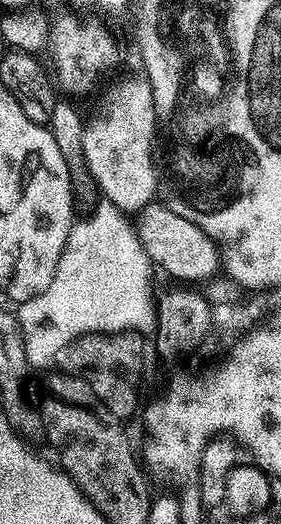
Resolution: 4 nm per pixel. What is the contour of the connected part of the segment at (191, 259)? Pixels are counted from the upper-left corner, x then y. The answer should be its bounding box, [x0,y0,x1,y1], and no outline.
[135,203,219,282]

